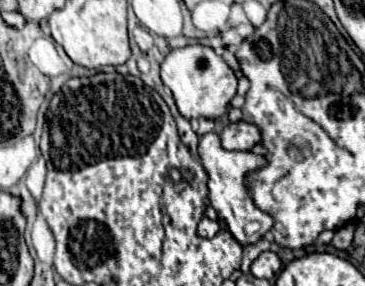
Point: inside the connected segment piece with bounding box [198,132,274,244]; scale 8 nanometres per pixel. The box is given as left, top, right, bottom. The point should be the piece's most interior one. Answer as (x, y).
(243, 219)

